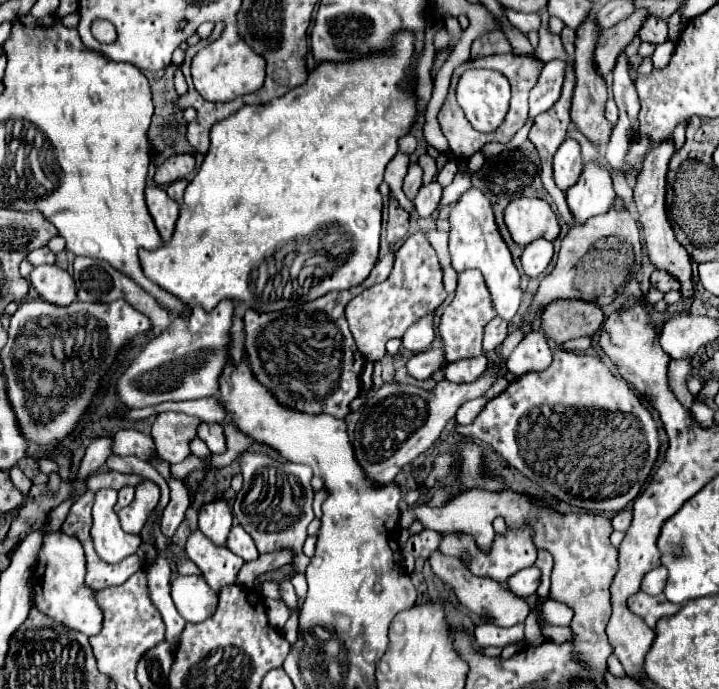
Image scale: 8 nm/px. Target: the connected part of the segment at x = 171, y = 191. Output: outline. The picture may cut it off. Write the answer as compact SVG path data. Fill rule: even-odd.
M181 179L181 181L173 181L171 185L167 185L165 191L167 191L167 195L169 195L173 201L181 203L181 201L183 201L183 191L185 191L185 187L187 187L187 181Z

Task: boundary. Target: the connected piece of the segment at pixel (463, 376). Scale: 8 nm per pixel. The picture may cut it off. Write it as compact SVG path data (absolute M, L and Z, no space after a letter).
M471 357L471 359L461 359L457 363L449 363L445 367L445 377L453 383L473 383L475 379L481 377L485 369L487 369L485 357Z

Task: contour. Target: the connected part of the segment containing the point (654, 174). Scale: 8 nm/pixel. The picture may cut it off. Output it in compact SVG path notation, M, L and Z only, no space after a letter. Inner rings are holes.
M665 139L665 143L659 143L657 147L653 147L645 159L643 165L637 173L635 179L635 187L633 187L633 199L639 211L639 225L641 225L641 233L643 233L643 241L645 241L645 249L647 255L651 259L651 263L655 265L655 269L663 269L669 271L679 283L681 283L681 297L689 299L693 297L693 271L691 271L691 257L685 251L685 247L681 243L677 243L677 239L673 237L673 229L667 217L667 207L665 207L665 175L667 175L667 165L671 155L675 153L675 141L673 139Z

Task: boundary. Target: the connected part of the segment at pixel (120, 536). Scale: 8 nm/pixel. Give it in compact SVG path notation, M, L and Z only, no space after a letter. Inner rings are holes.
M99 489L93 505L93 541L97 555L107 563L117 563L123 557L135 553L141 545L139 535L129 535L121 529L119 517L113 511L117 503L115 489Z

